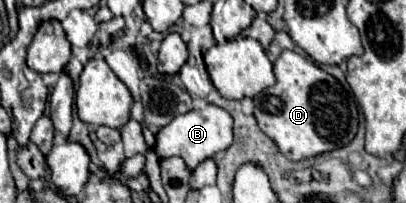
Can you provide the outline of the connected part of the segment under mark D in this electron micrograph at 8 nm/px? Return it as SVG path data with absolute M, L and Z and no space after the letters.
M285 50L277 62L273 64L273 72L275 72L275 86L259 92L253 100L255 100L255 120L259 124L259 128L279 146L279 150L283 152L285 158L289 160L305 160L305 158L313 158L317 154L329 152L329 150L337 150L347 146L357 132L357 104L353 100L353 96L327 72L323 72L317 64L309 62L307 58Z

